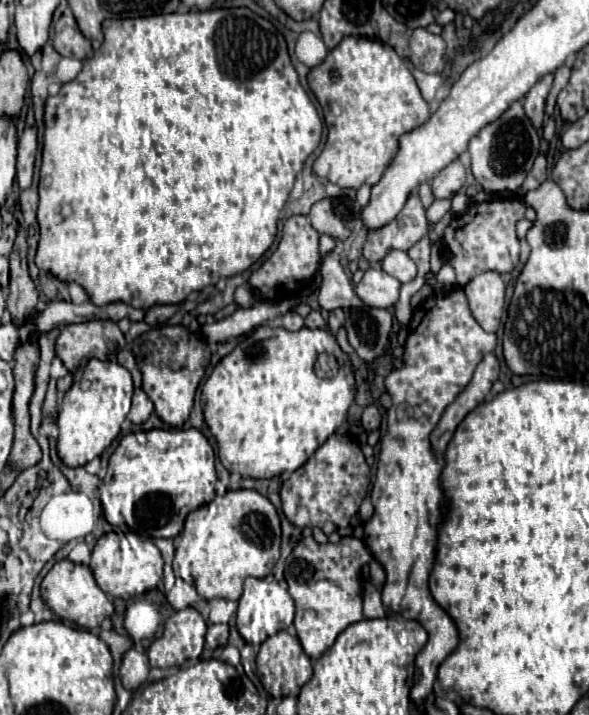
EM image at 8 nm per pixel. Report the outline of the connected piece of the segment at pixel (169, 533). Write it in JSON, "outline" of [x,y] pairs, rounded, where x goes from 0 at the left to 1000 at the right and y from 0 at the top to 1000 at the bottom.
{"outline":[[[340,601],[221,604],[187,638],[170,691],[177,724],[194,736],[214,733],[224,744],[248,752],[295,752],[309,744],[319,716],[363,697],[363,674],[363,629]]]}

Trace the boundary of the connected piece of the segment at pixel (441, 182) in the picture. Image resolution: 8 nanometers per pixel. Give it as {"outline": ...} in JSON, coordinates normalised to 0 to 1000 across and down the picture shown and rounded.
{"outline":[[[781,224],[764,227],[757,235],[744,241],[744,246],[733,252],[733,269],[737,277],[767,277],[791,255],[791,238],[781,229]]]}

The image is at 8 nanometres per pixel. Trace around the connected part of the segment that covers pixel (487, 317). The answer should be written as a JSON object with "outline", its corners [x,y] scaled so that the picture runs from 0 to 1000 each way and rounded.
{"outline":[[[818,380],[788,400],[798,434],[825,464],[842,464],[849,456],[852,431],[859,422],[856,406],[859,397],[846,380]]]}

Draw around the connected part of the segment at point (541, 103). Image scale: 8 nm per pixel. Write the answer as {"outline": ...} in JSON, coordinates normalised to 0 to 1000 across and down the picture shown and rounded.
{"outline":[[[927,103],[920,106],[907,120],[903,126],[893,131],[890,137],[890,157],[893,162],[900,165],[903,176],[907,179],[920,179],[920,168],[924,168],[924,148],[927,148],[927,134],[937,123],[937,115],[941,115],[941,103]]]}

